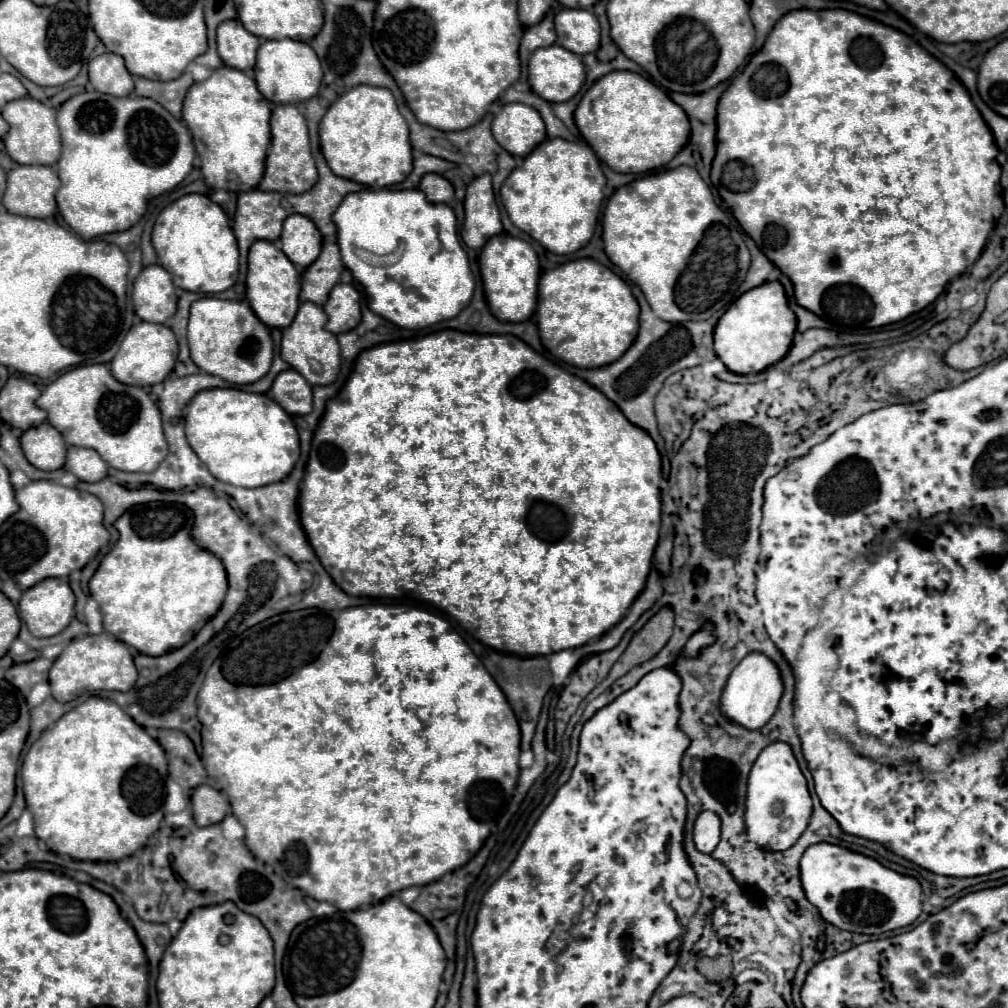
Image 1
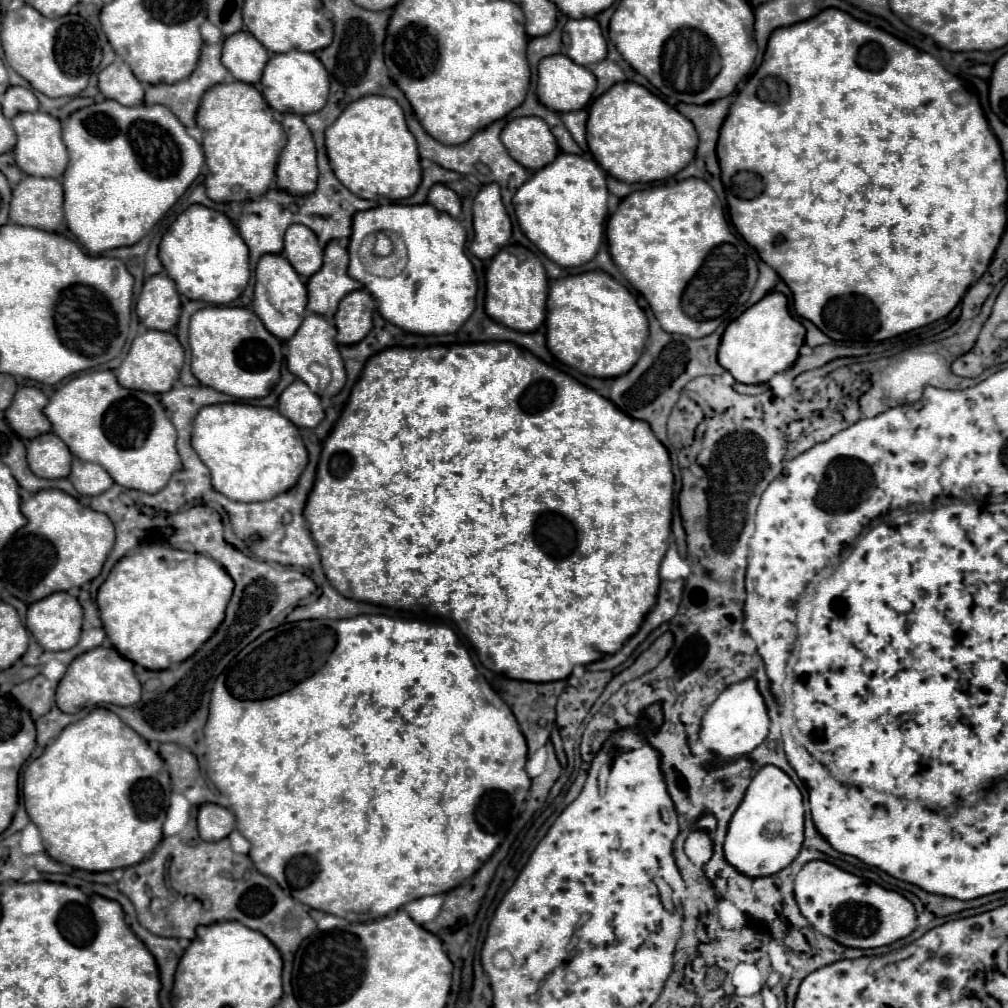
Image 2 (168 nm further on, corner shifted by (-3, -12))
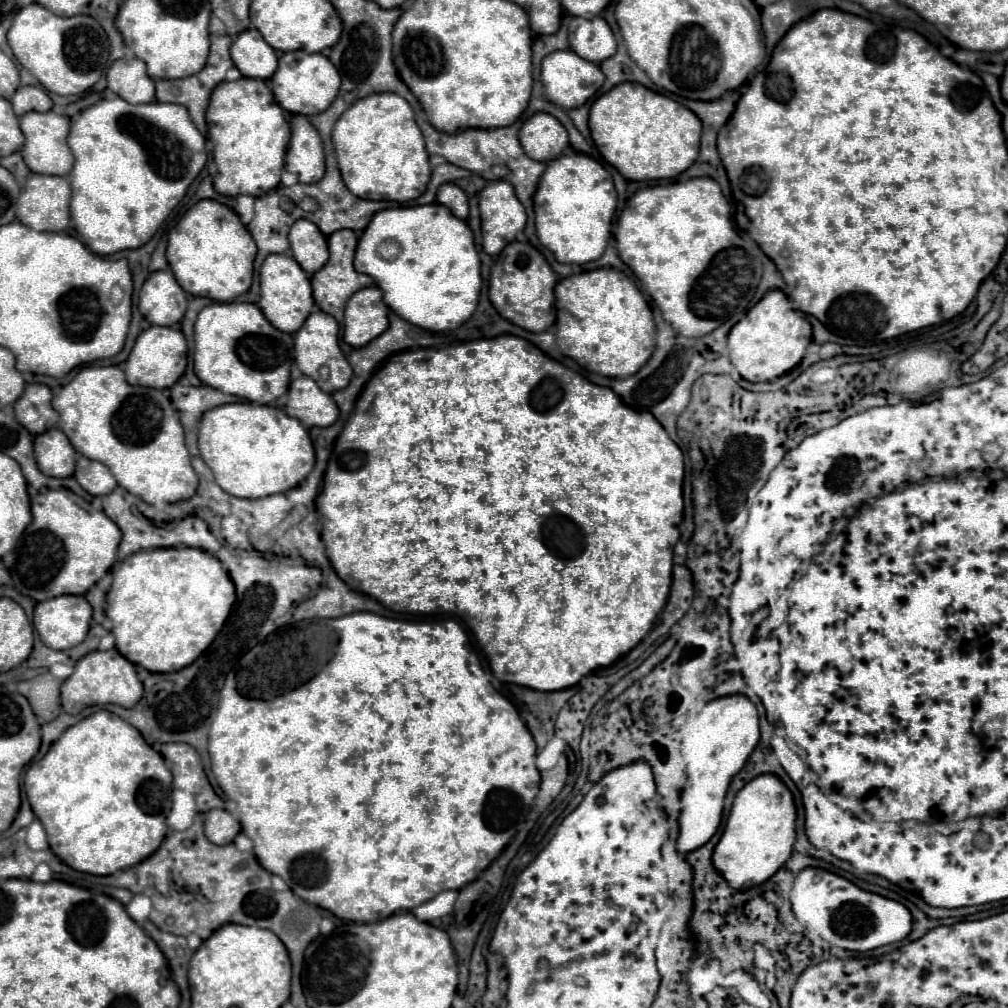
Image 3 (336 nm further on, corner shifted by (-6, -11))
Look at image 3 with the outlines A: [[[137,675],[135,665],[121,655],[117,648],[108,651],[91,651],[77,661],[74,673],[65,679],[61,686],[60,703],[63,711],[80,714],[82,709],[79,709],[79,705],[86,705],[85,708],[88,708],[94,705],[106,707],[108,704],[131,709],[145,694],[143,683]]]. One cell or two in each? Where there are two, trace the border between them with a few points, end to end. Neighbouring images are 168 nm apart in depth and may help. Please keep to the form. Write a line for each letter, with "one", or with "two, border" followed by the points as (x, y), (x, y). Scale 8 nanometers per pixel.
A: one

